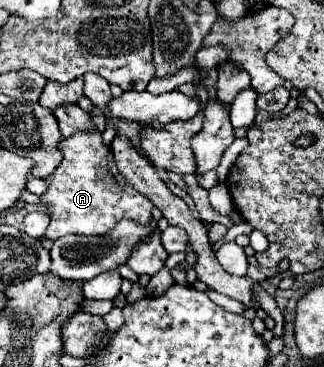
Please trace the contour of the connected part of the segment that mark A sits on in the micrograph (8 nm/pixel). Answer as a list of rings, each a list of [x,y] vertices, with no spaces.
[[[99,130],[73,134],[59,144],[59,150],[63,152],[63,162],[47,178],[49,188],[41,196],[51,214],[51,224],[47,228],[49,240],[57,240],[67,234],[107,234],[121,218],[133,218],[141,224],[149,222],[153,204],[143,194],[133,190],[119,174],[111,148],[101,144]]]

